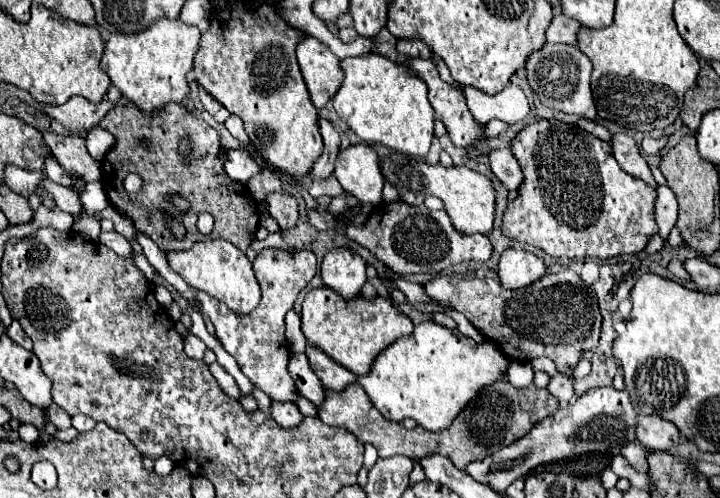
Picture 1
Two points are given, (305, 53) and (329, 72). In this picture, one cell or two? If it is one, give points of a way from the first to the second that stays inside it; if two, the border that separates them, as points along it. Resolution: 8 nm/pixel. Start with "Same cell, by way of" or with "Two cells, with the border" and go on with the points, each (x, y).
Same cell, by way of (330, 67)

